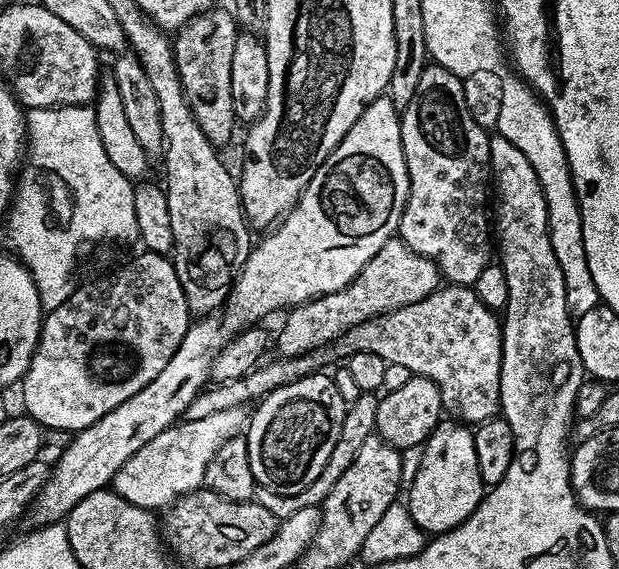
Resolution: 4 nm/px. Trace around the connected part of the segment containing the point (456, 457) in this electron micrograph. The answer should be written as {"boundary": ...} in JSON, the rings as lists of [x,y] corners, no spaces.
{"boundary":[[[441,421],[422,444],[422,465],[418,477],[407,488],[406,506],[410,517],[429,536],[435,537],[462,525],[486,494],[478,473],[478,453],[474,453],[473,428],[459,421]]]}

